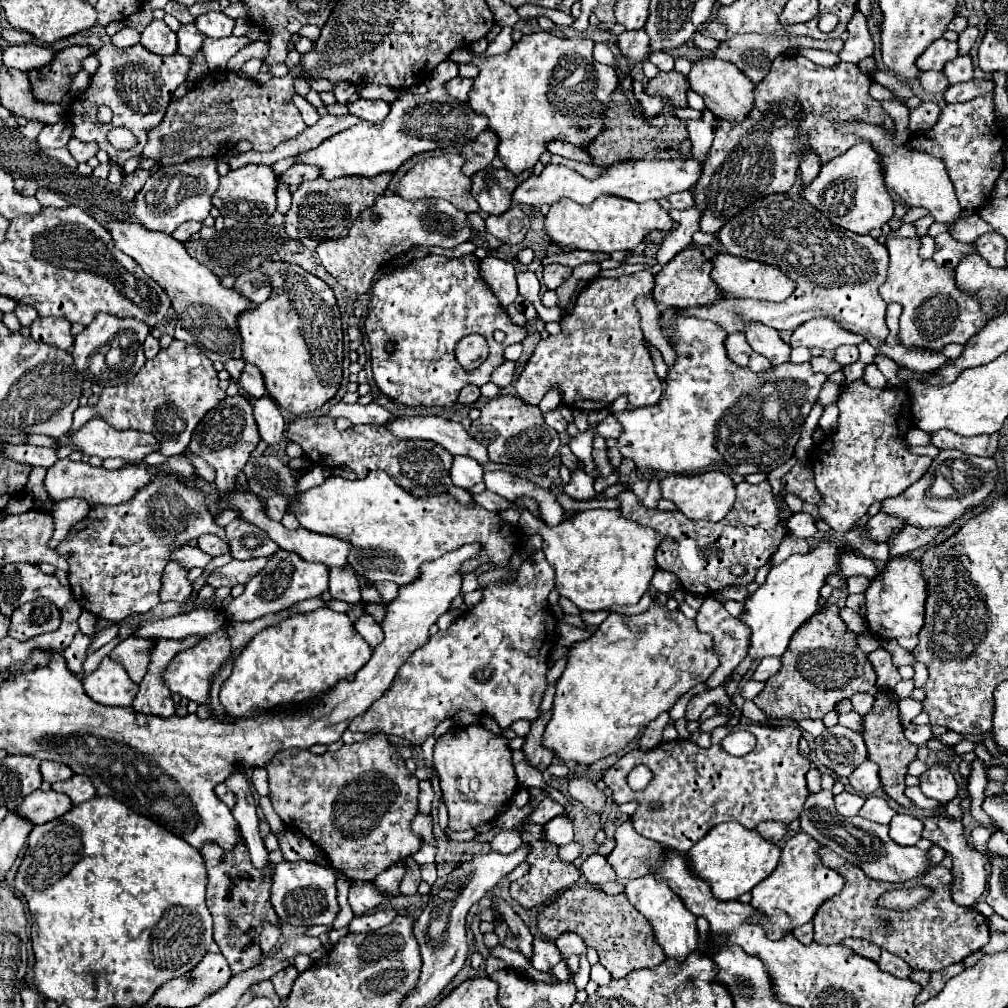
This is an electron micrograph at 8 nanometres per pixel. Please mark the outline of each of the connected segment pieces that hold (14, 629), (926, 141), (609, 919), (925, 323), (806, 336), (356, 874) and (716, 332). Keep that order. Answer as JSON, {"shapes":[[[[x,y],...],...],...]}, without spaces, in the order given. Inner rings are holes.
{"shapes":[[[[32,600],[22,604],[12,614],[12,624],[8,634],[16,640],[30,640],[38,634],[46,634],[58,630],[60,626],[60,610],[50,600]]],[[[994,92],[962,104],[946,104],[934,128],[922,134],[914,134],[908,144],[914,150],[944,160],[960,206],[980,208],[986,196],[990,196],[1000,172],[1004,170],[1004,126],[1000,124],[996,114]]],[[[598,886],[592,888],[572,888],[562,892],[554,902],[550,902],[548,906],[544,906],[538,914],[538,930],[548,938],[554,940],[558,938],[564,930],[576,932],[586,946],[592,946],[598,950],[600,956],[600,964],[612,974],[612,978],[624,978],[626,974],[640,970],[640,968],[654,968],[658,964],[662,964],[666,960],[662,948],[656,944],[652,928],[648,924],[648,920],[644,916],[640,916],[640,912],[636,908],[632,908],[632,904],[628,904],[628,898],[624,894],[618,896],[610,896],[604,894]]],[[[892,218],[890,228],[892,236],[886,240],[886,248],[890,254],[890,266],[888,266],[888,278],[880,288],[880,296],[886,304],[898,302],[902,306],[900,314],[900,342],[908,348],[930,348],[930,350],[942,350],[946,344],[966,344],[968,338],[984,328],[988,322],[988,316],[982,312],[978,300],[970,296],[970,292],[960,292],[954,280],[954,268],[942,268],[934,264],[934,260],[924,260],[918,254],[920,242],[918,238],[900,238],[896,230],[902,226],[902,218]]],[[[818,316],[816,320],[808,320],[806,324],[798,326],[790,338],[790,346],[806,346],[806,348],[822,348],[822,350],[836,350],[844,344],[858,346],[862,336],[854,332],[846,332],[844,328],[838,328],[834,320],[826,316]]],[[[376,732],[362,742],[346,744],[338,752],[326,752],[322,756],[316,756],[310,750],[282,750],[264,764],[264,768],[268,772],[268,790],[274,812],[286,826],[298,828],[320,846],[332,868],[342,872],[348,880],[372,882],[376,874],[420,850],[422,840],[412,830],[412,820],[418,814],[418,778],[408,772],[404,758],[388,742],[386,734]]],[[[674,308],[664,310],[660,320],[678,360],[668,370],[666,388],[658,404],[614,414],[624,426],[624,434],[618,438],[622,456],[634,460],[636,466],[670,474],[722,470],[742,476],[772,472],[790,460],[826,376],[812,372],[808,362],[786,362],[754,374],[750,368],[730,362],[724,350],[726,332],[718,324],[678,316]],[[734,406],[760,406],[760,424],[748,428],[748,432],[734,430]]]]}

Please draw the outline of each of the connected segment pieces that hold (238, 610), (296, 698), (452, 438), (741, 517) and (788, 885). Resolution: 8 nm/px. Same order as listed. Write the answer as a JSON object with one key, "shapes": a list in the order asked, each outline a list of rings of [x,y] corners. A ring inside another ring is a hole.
{"shapes":[[[[278,550],[268,566],[254,576],[248,584],[242,596],[238,596],[234,602],[230,602],[224,612],[230,620],[256,620],[260,616],[266,614],[274,614],[280,612],[288,606],[294,606],[296,602],[308,600],[308,598],[316,598],[320,596],[324,590],[328,590],[328,568],[324,564],[314,564],[314,562],[304,562],[300,556],[296,556],[294,552],[286,552],[286,550]],[[234,612],[234,618],[232,618]]],[[[318,608],[310,614],[296,614],[278,626],[270,626],[258,632],[248,642],[240,658],[234,662],[232,676],[222,684],[220,702],[228,714],[242,718],[254,718],[262,712],[274,712],[274,708],[282,708],[288,704],[304,704],[324,696],[340,680],[354,680],[356,672],[370,660],[370,656],[370,646],[362,640],[362,636],[358,636],[346,614],[334,612],[330,608]]],[[[412,416],[412,418],[396,418],[386,426],[394,436],[402,440],[432,440],[440,446],[444,446],[452,456],[470,456],[478,464],[486,464],[486,448],[478,444],[474,438],[468,436],[468,432],[458,422],[444,420],[440,416]]],[[[742,482],[736,486],[736,490],[736,504],[720,522],[694,522],[686,520],[682,512],[662,512],[658,508],[646,508],[630,490],[620,494],[618,500],[622,502],[620,510],[624,512],[624,516],[632,518],[638,524],[650,526],[664,536],[662,544],[656,550],[658,566],[676,574],[684,590],[700,596],[712,596],[716,590],[730,584],[750,584],[756,576],[756,570],[772,558],[772,554],[778,550],[778,544],[788,534],[786,524],[778,518],[778,500],[768,482]],[[734,562],[746,566],[746,574],[742,578],[730,574],[730,566]]],[[[806,832],[794,834],[782,848],[782,858],[776,870],[752,888],[750,906],[756,908],[756,916],[750,918],[750,922],[760,920],[772,940],[780,940],[794,928],[810,922],[818,906],[842,890],[844,878],[820,862],[816,854],[818,848],[820,844],[812,836],[806,836]]]]}

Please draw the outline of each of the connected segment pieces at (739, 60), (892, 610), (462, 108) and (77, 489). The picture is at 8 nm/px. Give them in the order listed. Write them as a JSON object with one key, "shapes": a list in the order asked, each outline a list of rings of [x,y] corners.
{"shapes":[[[[746,34],[746,36],[734,36],[734,38],[726,38],[724,42],[720,42],[720,46],[710,52],[710,56],[732,62],[740,72],[744,72],[754,84],[762,82],[762,78],[766,76],[766,72],[770,72],[770,64],[776,56],[784,54],[786,48],[816,48],[816,50],[830,50],[830,52],[840,52],[844,46],[844,42],[820,42],[814,38],[804,38],[804,36],[796,36],[796,38],[780,38],[780,36],[758,36],[758,34]]],[[[892,558],[882,572],[876,574],[866,596],[866,624],[872,634],[880,640],[894,640],[900,636],[916,636],[924,624],[926,606],[926,578],[922,576],[920,560],[914,558]]],[[[444,60],[430,74],[427,81],[428,92],[422,96],[414,96],[402,92],[398,100],[392,102],[390,114],[378,122],[358,122],[346,128],[340,134],[324,140],[318,148],[298,154],[298,162],[316,164],[322,168],[322,176],[326,180],[342,178],[342,176],[376,176],[382,172],[396,172],[408,158],[430,152],[430,150],[454,150],[464,148],[474,142],[480,132],[486,130],[486,116],[478,116],[468,102],[454,100],[446,92],[446,82],[458,76],[458,64],[452,60]]],[[[64,458],[48,468],[46,490],[52,500],[64,500],[64,498],[78,496],[78,498],[88,500],[90,506],[98,506],[98,504],[100,506],[114,506],[114,504],[122,504],[126,500],[132,500],[134,492],[138,492],[146,484],[150,484],[150,480],[154,476],[156,474],[152,474],[144,464],[142,466],[124,466],[120,470],[106,470],[106,468],[94,468],[84,460],[72,462],[70,458]]]]}

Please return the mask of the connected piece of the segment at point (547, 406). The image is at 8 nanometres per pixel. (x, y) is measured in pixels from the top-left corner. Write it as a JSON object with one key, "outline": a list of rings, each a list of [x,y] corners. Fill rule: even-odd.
{"outline":[[[550,390],[546,396],[544,396],[544,400],[540,402],[540,410],[542,412],[550,412],[550,410],[554,410],[554,408],[558,408],[558,404],[560,404],[560,396],[558,394],[554,394],[556,390]]]}

